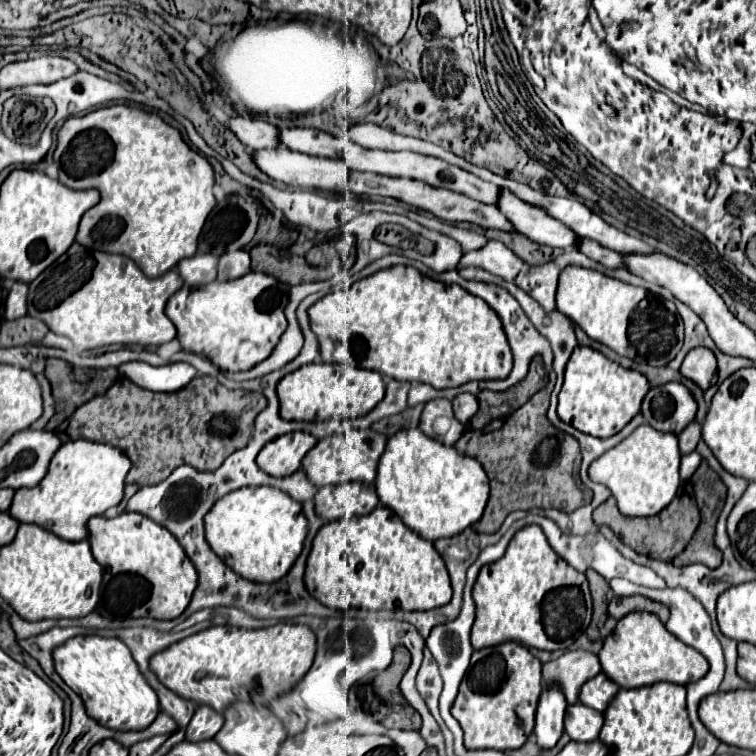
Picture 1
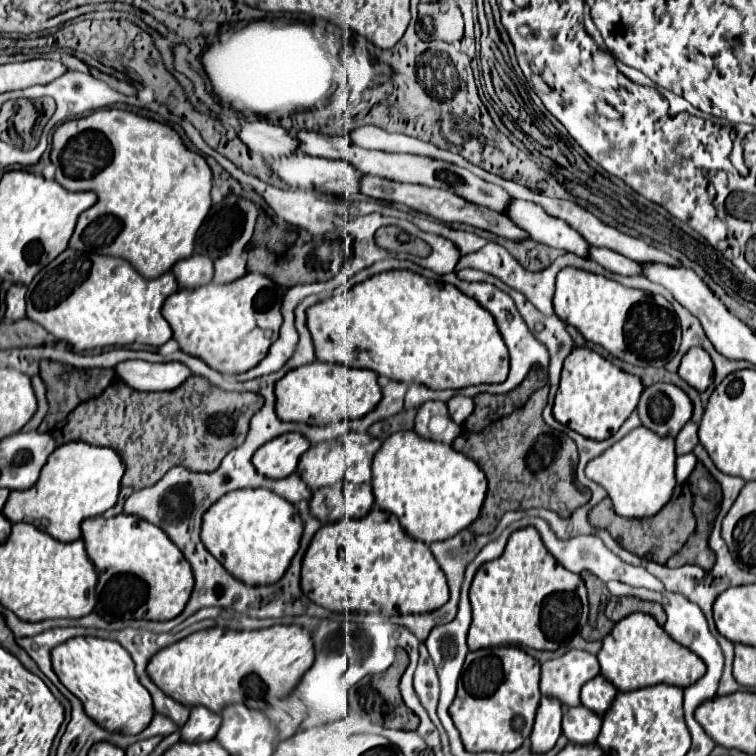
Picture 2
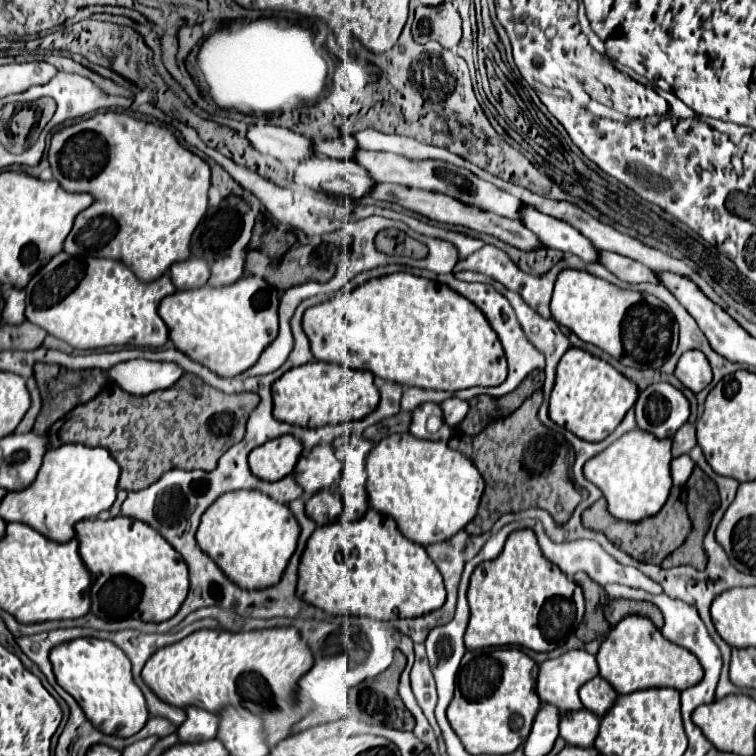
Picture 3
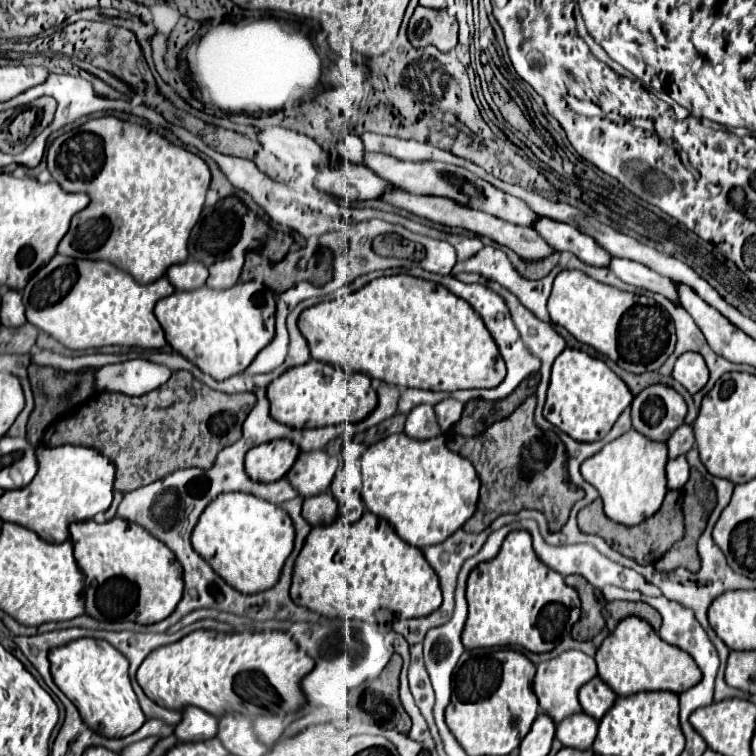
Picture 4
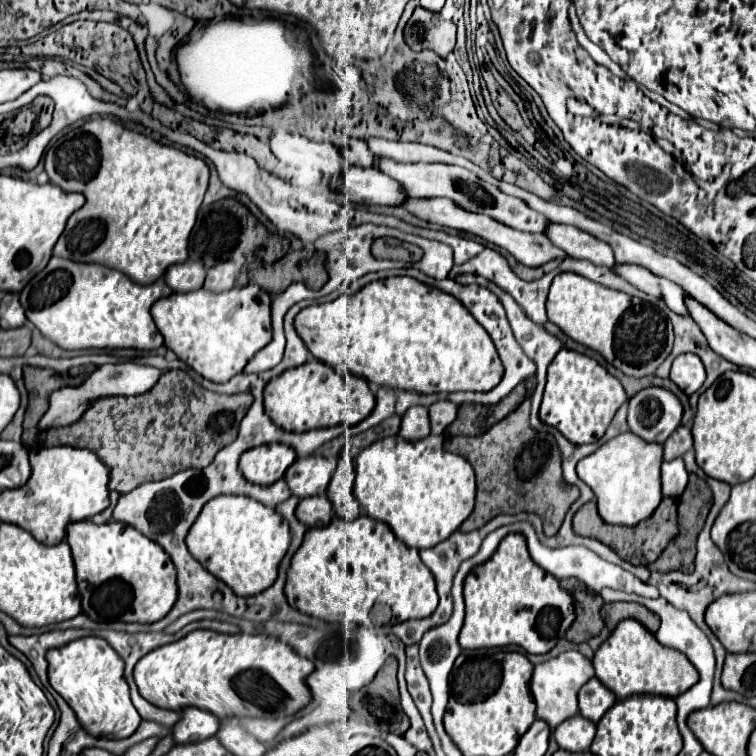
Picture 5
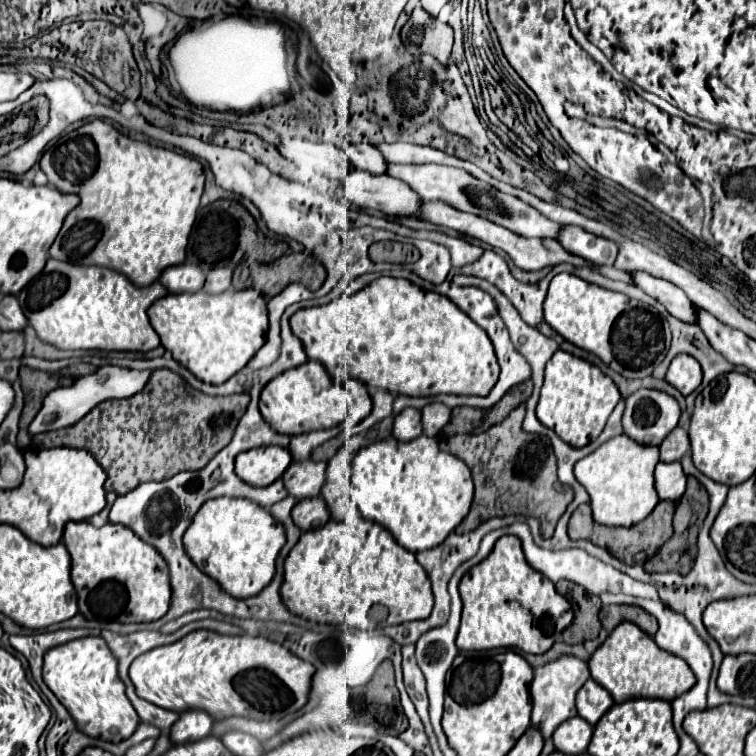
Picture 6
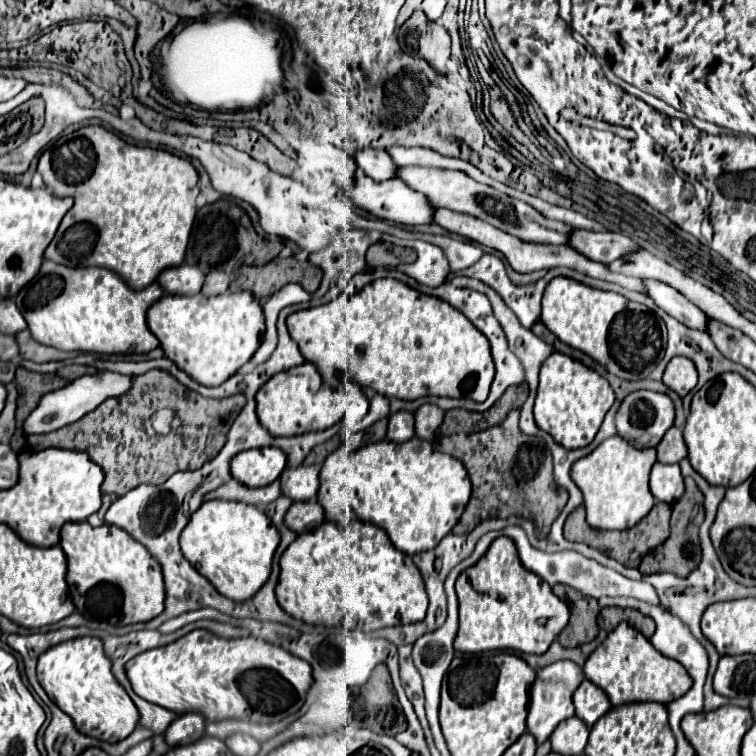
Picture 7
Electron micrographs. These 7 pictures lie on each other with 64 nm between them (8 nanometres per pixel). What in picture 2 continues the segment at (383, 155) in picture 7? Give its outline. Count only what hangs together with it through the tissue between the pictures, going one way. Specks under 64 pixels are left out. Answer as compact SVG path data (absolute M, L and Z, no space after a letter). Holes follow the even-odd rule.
M296 132L292 134L298 140L298 150L310 154L310 156L320 156L320 158L340 158L340 148L350 144L348 136L326 136L320 132Z

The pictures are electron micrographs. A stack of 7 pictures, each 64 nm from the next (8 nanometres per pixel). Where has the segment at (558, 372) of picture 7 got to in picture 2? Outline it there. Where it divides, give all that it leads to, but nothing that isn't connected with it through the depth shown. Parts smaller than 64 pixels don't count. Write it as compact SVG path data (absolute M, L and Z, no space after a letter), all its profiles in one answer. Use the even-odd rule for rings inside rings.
M574 348L564 360L562 380L554 400L554 418L586 438L604 440L618 432L618 428L630 418L642 392L642 378L620 370L590 348Z

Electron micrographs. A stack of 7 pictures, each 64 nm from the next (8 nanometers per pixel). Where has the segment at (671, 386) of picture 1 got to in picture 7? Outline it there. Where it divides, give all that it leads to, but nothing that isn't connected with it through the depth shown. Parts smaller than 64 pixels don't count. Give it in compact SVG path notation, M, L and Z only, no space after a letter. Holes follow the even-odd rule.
M636 390L624 398L616 414L616 428L618 434L624 436L630 444L636 444L636 448L650 448L660 444L662 436L674 426L674 418L676 418L676 410L668 394L660 394L652 390Z

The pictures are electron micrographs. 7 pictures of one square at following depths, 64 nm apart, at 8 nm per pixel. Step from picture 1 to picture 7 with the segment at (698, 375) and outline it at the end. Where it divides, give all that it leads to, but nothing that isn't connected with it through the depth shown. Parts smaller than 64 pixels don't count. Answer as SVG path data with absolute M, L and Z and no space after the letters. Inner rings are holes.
M678 356L678 358L672 358L668 362L662 382L668 388L672 388L674 392L678 392L680 396L686 396L698 382L698 370L696 370L692 360Z

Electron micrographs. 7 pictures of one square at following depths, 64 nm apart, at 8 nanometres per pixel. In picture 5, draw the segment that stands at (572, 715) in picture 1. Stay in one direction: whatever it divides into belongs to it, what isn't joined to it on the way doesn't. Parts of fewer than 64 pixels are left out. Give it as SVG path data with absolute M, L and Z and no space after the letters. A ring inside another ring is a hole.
M576 714L564 720L556 730L554 738L562 750L570 752L586 752L596 736L596 724L586 720L584 716Z

